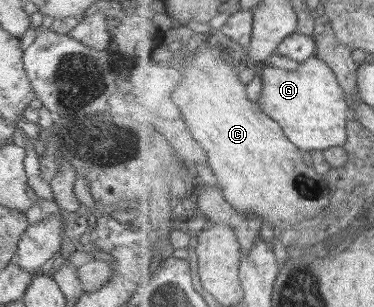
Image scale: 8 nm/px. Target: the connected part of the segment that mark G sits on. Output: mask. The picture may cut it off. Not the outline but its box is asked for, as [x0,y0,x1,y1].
[259,55,353,153]

